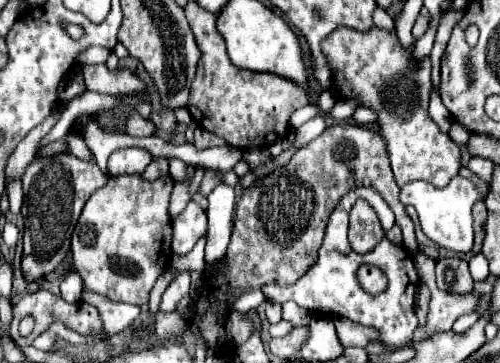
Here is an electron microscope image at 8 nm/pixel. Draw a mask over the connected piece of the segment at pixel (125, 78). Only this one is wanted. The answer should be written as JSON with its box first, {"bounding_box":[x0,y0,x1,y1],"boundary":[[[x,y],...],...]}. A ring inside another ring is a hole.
{"bounding_box":[84,62,146,94],"boundary":[[[104,62],[96,66],[84,68],[86,90],[106,92],[106,94],[130,94],[138,90],[146,90],[146,84],[134,76],[128,66],[120,66],[118,70],[110,70]]]}

